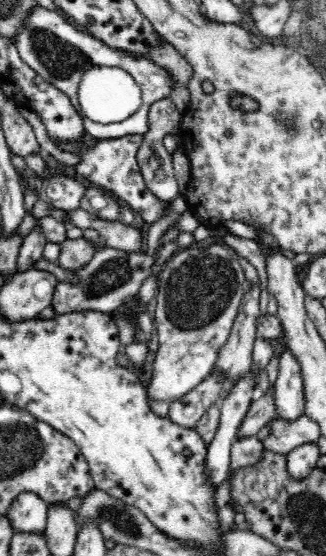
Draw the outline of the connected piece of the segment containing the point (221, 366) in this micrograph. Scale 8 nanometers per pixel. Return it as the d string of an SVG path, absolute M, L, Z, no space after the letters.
M259 286L250 288L250 292L244 294L231 333L218 350L218 358L214 362L212 373L220 375L224 383L220 392L221 398L224 398L229 388L251 368L253 346L257 337L256 322L261 315L259 300Z

